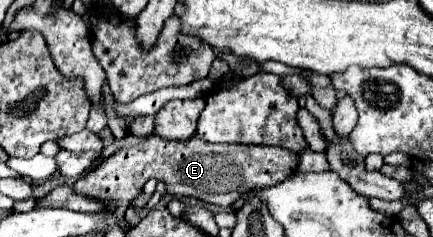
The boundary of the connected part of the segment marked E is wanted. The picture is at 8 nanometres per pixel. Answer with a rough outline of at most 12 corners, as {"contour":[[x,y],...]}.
{"contour":[[148,136],[72,186],[124,218],[146,180],[232,206],[298,154]]}

